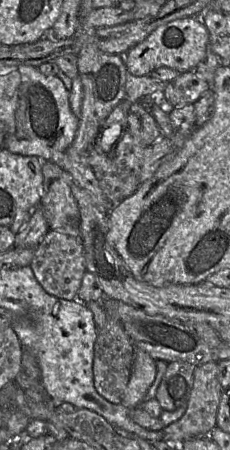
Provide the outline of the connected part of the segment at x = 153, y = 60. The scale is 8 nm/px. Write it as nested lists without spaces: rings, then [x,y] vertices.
[[[198,17],[177,19],[156,28],[144,41],[131,48],[127,55],[118,54],[134,76],[149,75],[160,67],[175,69],[180,74],[193,71],[201,62],[209,47],[210,34]]]

